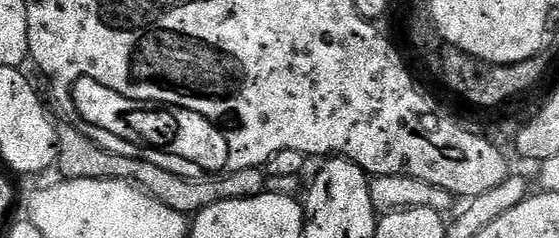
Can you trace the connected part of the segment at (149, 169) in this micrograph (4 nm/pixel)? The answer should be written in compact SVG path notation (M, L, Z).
M70 123L58 127L56 171L59 171L62 179L123 179L141 187L149 195L155 195L161 203L168 205L168 209L176 209L187 217L193 217L199 211L225 199L251 199L263 194L268 187L268 176L262 167L240 169L231 175L189 179L176 173L168 173L168 169L160 169L160 165L152 165L152 161L140 161L136 157L124 157L111 151L109 146L103 145L97 138L89 139L85 135L87 132L81 126L78 127L73 127Z

